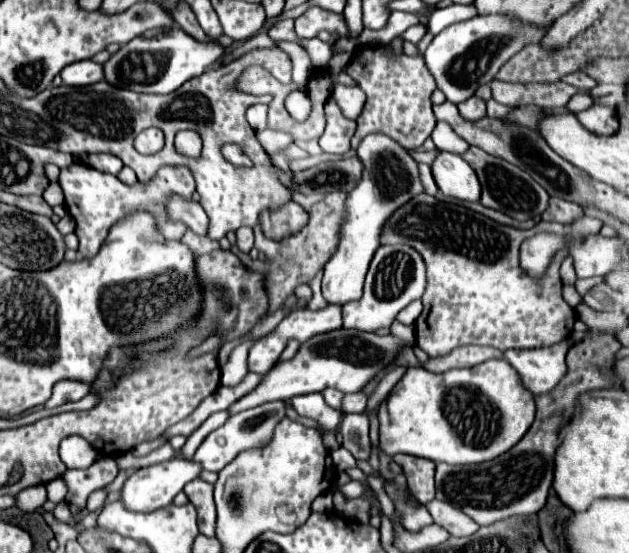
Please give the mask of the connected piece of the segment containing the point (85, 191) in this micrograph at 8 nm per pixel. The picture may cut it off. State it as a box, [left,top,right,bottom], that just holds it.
[59,163,195,259]

